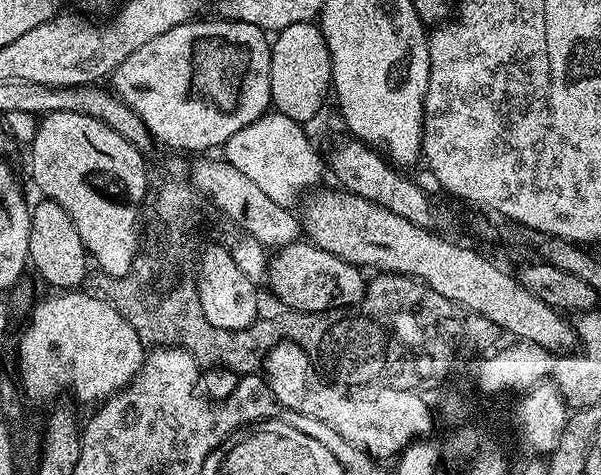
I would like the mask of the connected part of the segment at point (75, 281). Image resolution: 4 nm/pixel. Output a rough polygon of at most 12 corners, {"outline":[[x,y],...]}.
{"outline":[[59,203],[32,206],[29,259],[54,290],[86,284],[91,261]]}

